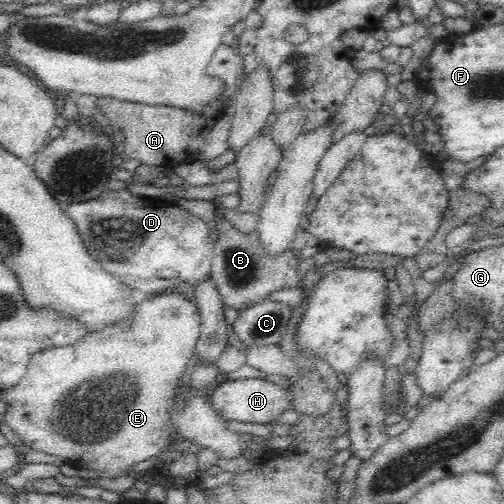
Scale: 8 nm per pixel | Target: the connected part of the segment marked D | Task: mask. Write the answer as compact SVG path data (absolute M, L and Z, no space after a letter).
M127 189L105 191L97 198L65 207L68 217L76 223L88 253L104 270L134 288L143 298L175 292L182 283L196 286L211 274L213 242L204 220L174 203L156 198L133 196Z

